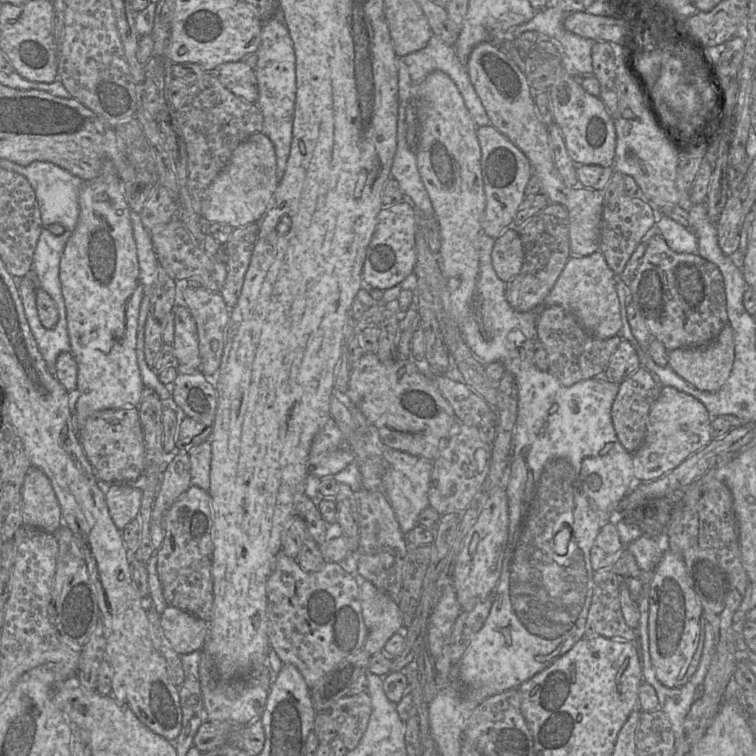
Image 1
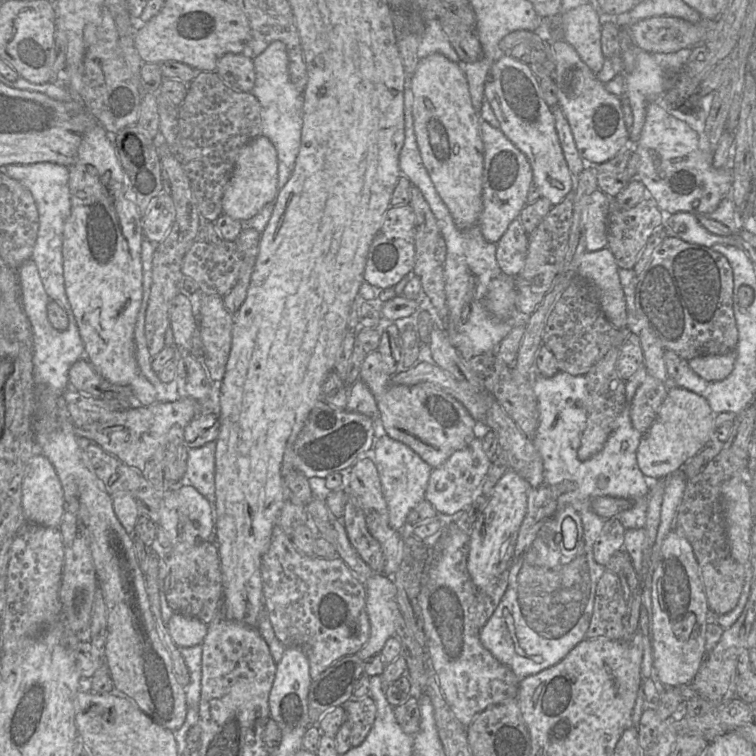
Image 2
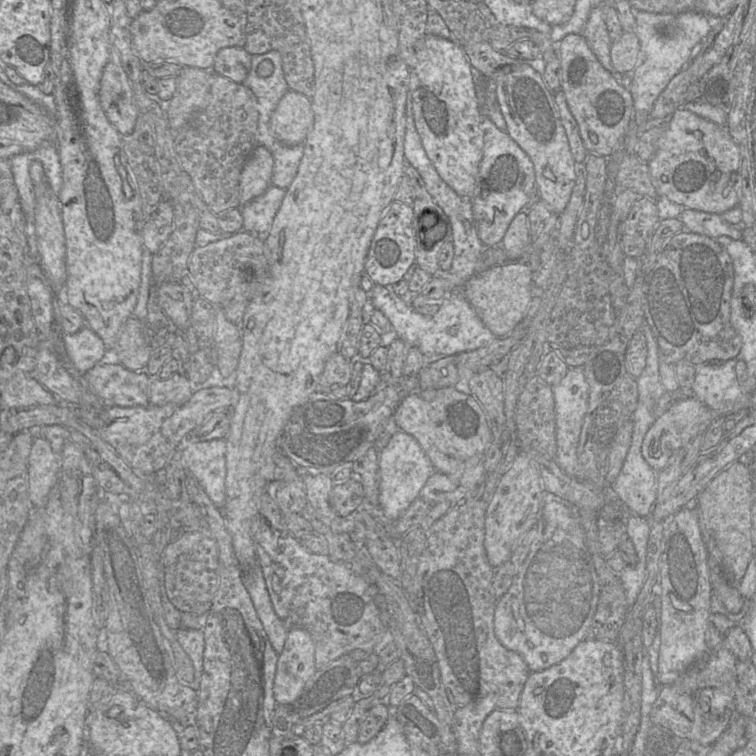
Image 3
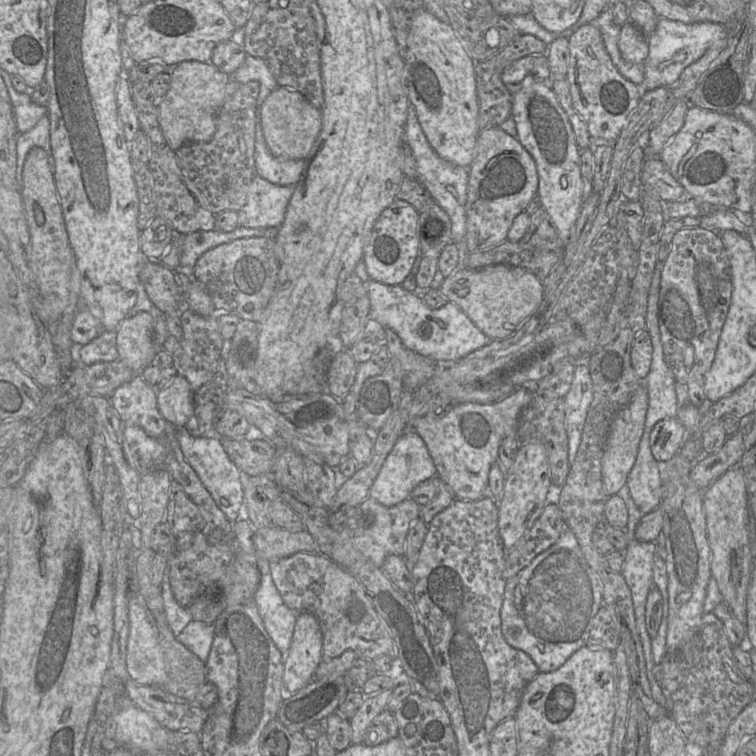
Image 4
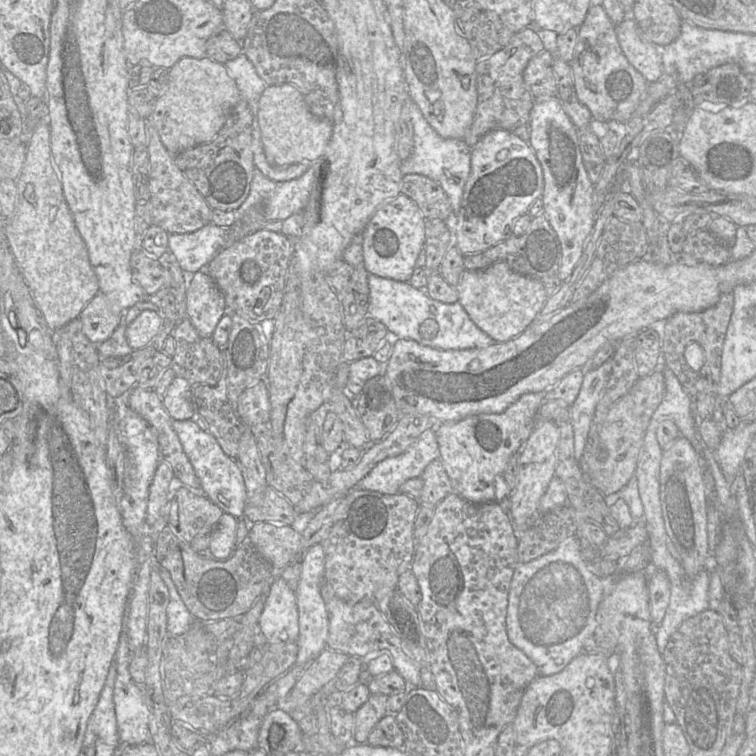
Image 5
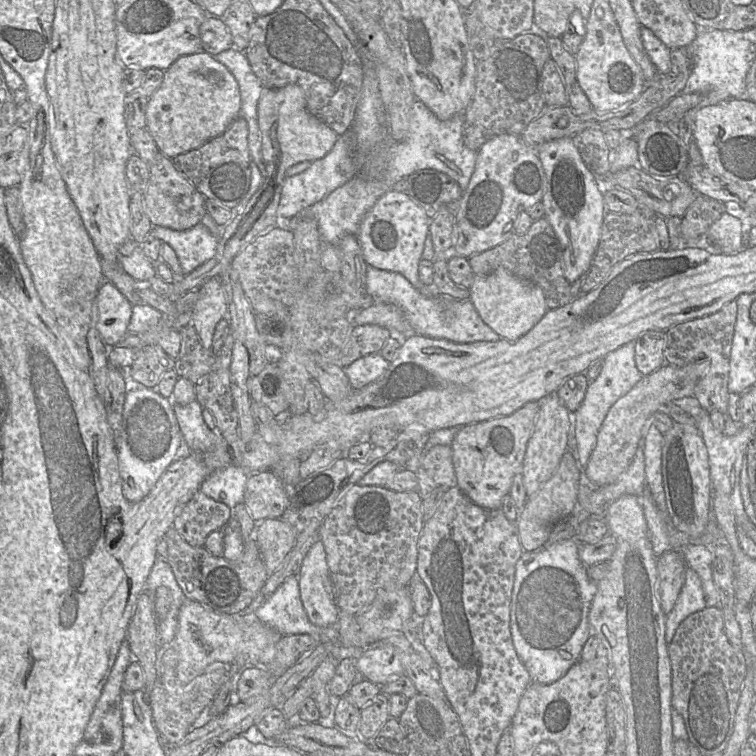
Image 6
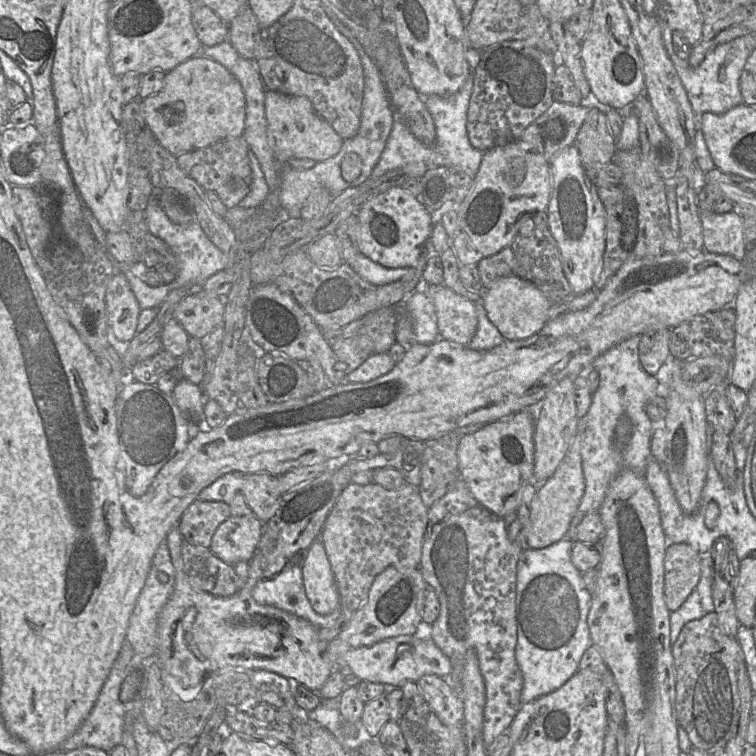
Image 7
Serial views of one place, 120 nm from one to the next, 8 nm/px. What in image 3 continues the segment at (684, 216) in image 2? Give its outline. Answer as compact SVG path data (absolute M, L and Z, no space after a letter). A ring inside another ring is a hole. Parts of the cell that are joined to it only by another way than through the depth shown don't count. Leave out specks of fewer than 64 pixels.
M685 209L677 218L683 222L684 231L702 234L712 239L720 236L728 236L734 240L742 239L742 229L725 221L721 214Z

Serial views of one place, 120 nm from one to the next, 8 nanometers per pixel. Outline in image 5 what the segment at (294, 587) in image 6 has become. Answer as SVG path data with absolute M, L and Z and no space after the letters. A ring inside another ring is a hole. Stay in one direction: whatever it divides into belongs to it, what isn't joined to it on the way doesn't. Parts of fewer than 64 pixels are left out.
M276 577L269 586L259 629L270 644L297 642L299 617L296 593L280 577Z

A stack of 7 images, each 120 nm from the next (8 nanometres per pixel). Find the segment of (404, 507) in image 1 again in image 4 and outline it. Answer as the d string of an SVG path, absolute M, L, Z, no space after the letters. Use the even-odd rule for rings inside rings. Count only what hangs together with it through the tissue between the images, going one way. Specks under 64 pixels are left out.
M406 430L397 440L393 449L385 459L378 475L376 476L369 497L383 506L392 507L410 498L412 490L421 482L437 476L436 467L423 439L413 430Z

